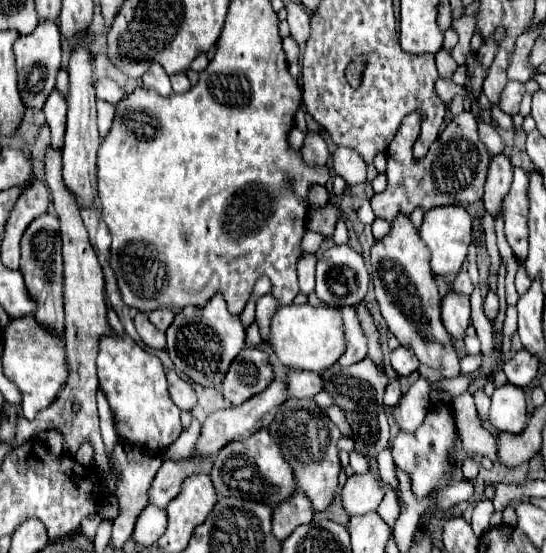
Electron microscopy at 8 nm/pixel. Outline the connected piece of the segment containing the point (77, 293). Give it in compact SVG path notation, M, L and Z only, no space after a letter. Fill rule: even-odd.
M51 144L45 150L45 176L47 176L47 186L53 196L53 204L61 222L61 238L63 238L63 264L65 264L65 308L67 308L67 366L69 370L75 370L75 388L67 386L61 390L57 402L51 404L51 420L49 416L43 420L43 412L35 420L27 420L19 416L17 422L17 436L19 444L23 440L29 440L31 436L57 428L65 436L65 452L75 454L81 442L89 440L91 446L95 448L95 462L97 464L107 464L107 454L103 448L101 432L99 432L99 416L97 416L97 342L103 332L107 332L107 306L105 306L105 278L103 270L97 262L95 250L89 242L89 234L85 230L85 224L81 220L81 210L79 202L73 196L73 192L65 186L63 182L63 158L61 150L53 148Z

